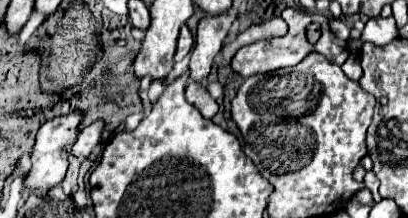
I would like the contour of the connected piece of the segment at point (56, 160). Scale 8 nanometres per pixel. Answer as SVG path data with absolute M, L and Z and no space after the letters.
M73 112L73 114L67 114L67 116L59 116L59 118L53 118L53 120L47 120L39 132L37 132L37 140L35 140L35 146L33 146L33 152L31 152L31 170L25 178L25 186L23 186L23 196L29 196L29 194L39 194L41 198L47 196L47 192L51 188L55 188L57 184L63 182L65 178L65 172L67 172L67 156L69 156L69 148L73 146L75 138L77 138L77 124L81 122L81 114Z

